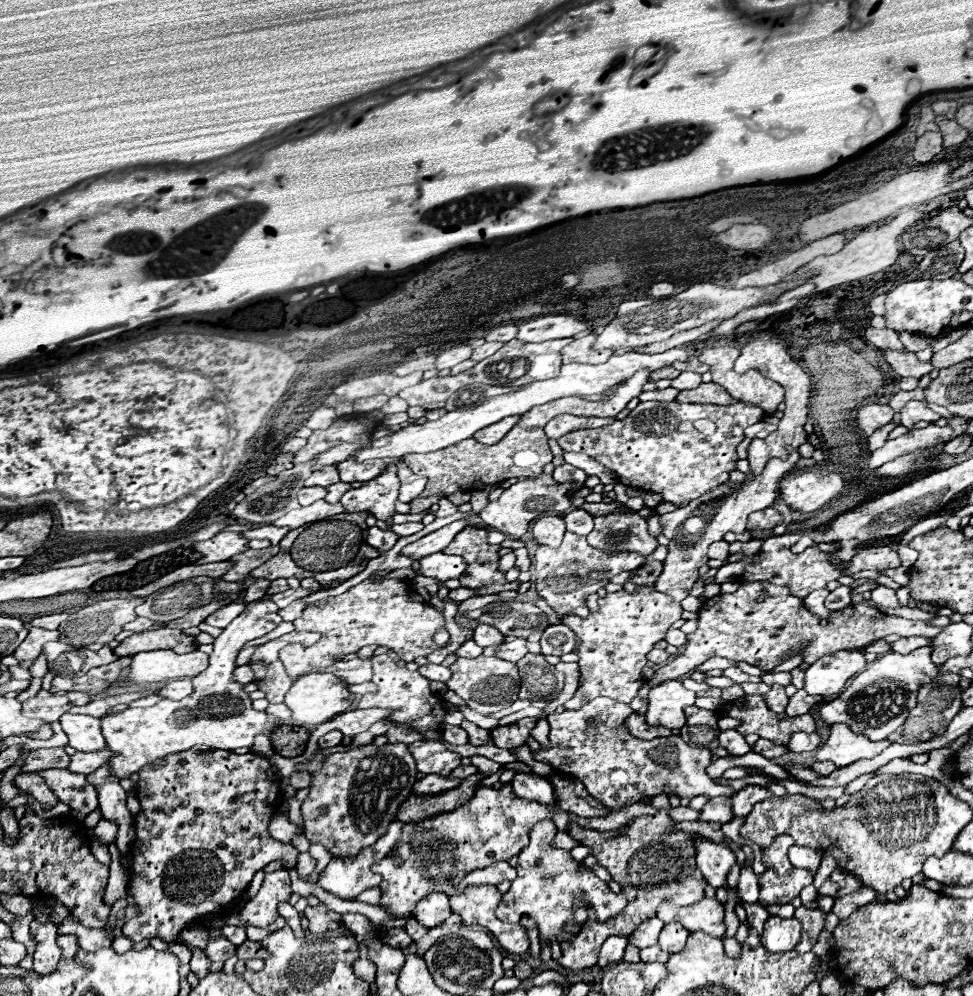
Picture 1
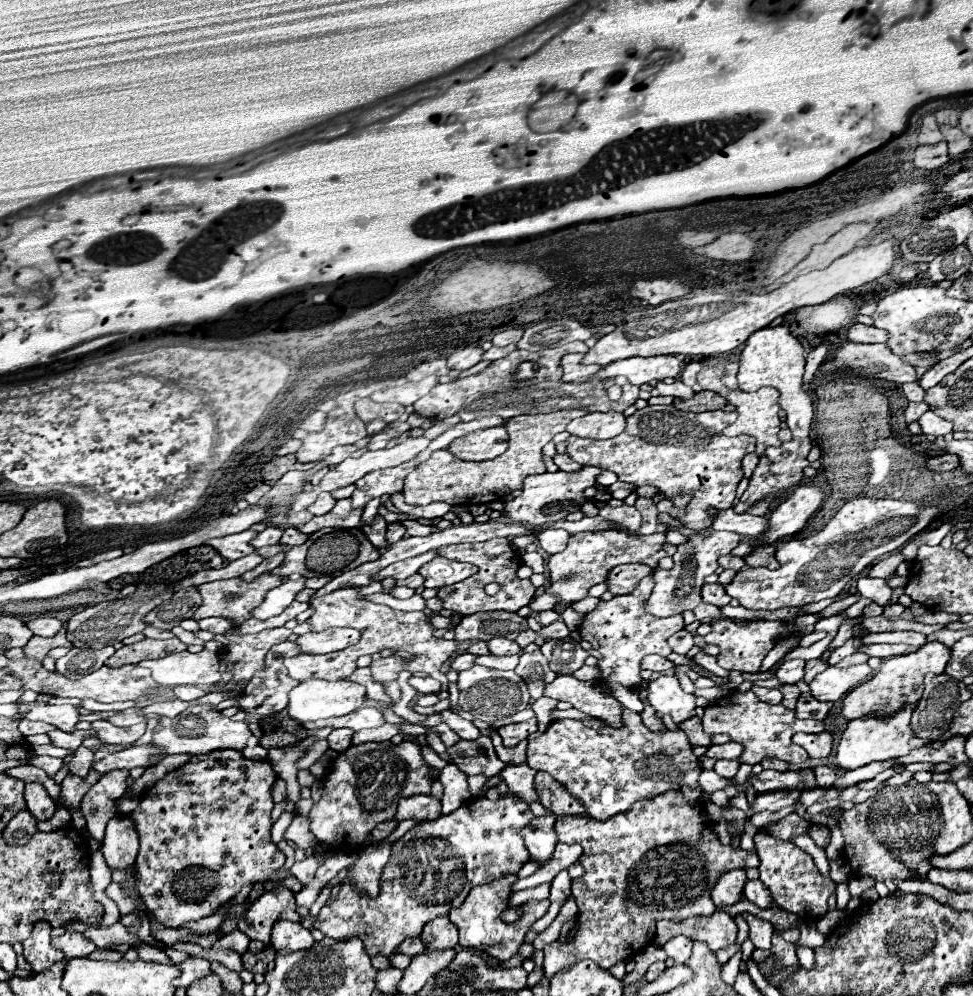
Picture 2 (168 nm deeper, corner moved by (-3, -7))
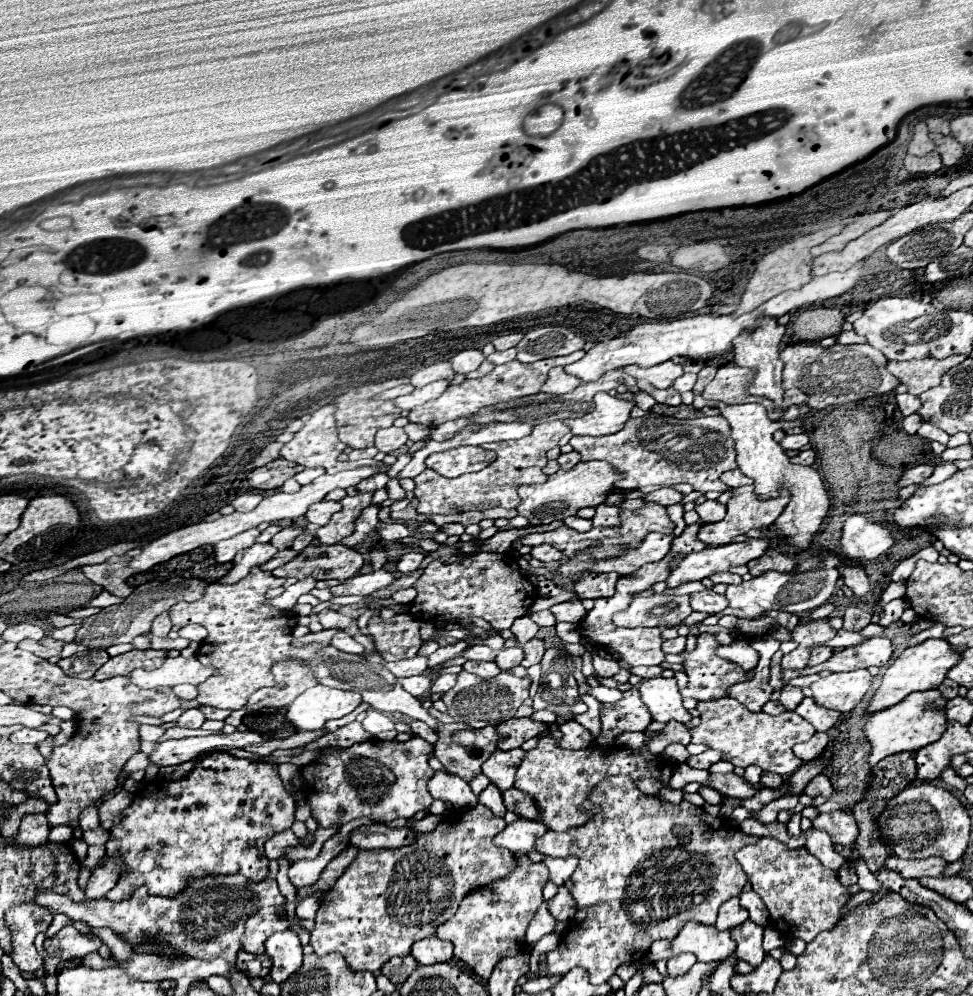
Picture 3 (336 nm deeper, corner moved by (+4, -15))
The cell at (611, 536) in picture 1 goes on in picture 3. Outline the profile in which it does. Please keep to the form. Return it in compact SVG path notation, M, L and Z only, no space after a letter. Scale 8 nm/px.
M600 504L592 518L594 526L616 526L618 524L618 506Z

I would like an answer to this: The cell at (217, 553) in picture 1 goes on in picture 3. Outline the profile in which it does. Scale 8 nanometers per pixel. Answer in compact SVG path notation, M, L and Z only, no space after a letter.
M250 528L246 532L240 532L228 540L222 540L216 544L216 560L218 562L230 562L240 550L252 546L256 542L256 538L260 536L258 528Z

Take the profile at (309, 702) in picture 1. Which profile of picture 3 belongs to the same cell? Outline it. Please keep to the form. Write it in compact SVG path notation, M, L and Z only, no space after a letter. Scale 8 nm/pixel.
M316 684L314 688L300 694L290 706L288 706L288 720L298 730L318 730L324 728L328 720L342 718L356 710L356 706L362 702L358 692L348 690L334 690L322 684Z

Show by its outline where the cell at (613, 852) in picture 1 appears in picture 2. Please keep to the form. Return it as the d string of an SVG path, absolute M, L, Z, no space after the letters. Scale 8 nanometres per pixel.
M665 792L655 796L655 800L641 800L633 804L627 812L617 814L609 820L595 820L587 814L577 816L559 816L555 824L557 840L565 844L581 844L583 854L579 862L585 866L585 874L573 880L573 896L579 906L579 930L571 944L553 942L545 946L543 970L547 978L561 972L565 966L573 966L585 958L597 962L601 968L609 968L619 960L635 958L645 946L655 938L657 920L675 920L681 922L689 916L709 916L715 912L709 890L715 884L719 872L731 868L753 868L759 864L755 852L733 850L723 846L717 834L711 828L699 800L687 800L681 792Z

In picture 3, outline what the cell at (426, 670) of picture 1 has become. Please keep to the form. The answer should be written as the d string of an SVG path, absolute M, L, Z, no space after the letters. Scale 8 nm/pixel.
M428 676L398 678L398 682L404 686L404 690L406 690L406 692L410 692L410 694L412 694L412 696L416 696L416 698L424 696L424 694L430 690L430 686L432 686L432 680L430 680Z

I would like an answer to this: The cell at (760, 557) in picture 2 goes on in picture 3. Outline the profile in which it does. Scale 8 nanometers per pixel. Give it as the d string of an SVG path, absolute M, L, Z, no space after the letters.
M768 548L768 550L764 552L764 556L760 556L760 558L752 560L752 562L748 562L746 566L748 566L748 570L750 570L752 576L762 576L762 574L768 572L768 570L794 572L796 562L794 562L792 558L788 558L786 554L782 554L782 552L778 552L778 550L774 550L774 548Z

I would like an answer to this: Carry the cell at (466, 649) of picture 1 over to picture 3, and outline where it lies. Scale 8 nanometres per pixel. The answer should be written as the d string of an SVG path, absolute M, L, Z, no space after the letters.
M448 672L440 674L440 676L434 680L434 684L432 684L432 688L430 688L430 694L438 694L438 692L450 690L450 688L454 686L454 682L456 682L454 678L456 678L456 674L448 674Z

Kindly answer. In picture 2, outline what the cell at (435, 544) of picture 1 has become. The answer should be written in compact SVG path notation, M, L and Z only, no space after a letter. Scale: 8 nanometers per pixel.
M429 550L429 552L419 554L419 556L415 556L415 558L407 558L407 560L395 562L395 564L391 564L391 566L383 568L383 570L377 574L377 578L375 578L375 580L383 580L383 578L387 578L387 576L391 576L391 578L395 578L395 580L409 578L409 576L411 576L411 574L415 574L415 572L417 572L425 562L433 560L435 556L437 556L437 552L435 552L435 550Z

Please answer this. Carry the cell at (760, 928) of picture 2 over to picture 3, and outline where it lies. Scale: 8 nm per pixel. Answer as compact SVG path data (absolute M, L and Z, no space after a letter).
M750 920L744 922L740 928L732 930L732 938L736 942L736 952L734 956L738 960L744 960L752 966L760 966L764 960L764 950L762 950L762 932L758 924L752 924Z

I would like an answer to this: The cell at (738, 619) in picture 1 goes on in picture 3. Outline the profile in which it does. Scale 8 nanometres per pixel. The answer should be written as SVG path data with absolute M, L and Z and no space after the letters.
M736 640L730 646L720 646L718 656L726 658L726 660L732 660L734 664L738 664L746 670L756 668L756 662L758 662L758 652L746 640Z

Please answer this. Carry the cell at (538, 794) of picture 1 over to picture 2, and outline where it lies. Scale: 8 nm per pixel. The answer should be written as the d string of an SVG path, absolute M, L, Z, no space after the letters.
M519 764L519 766L505 766L503 768L503 780L507 782L509 790L515 792L517 796L521 796L525 802L537 802L539 794L535 790L535 770L529 768L527 764Z

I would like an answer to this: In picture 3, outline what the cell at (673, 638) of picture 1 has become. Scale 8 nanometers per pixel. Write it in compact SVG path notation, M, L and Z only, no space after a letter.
M676 636L672 640L664 640L662 650L666 654L680 654L684 650L684 646L686 646L686 636Z

